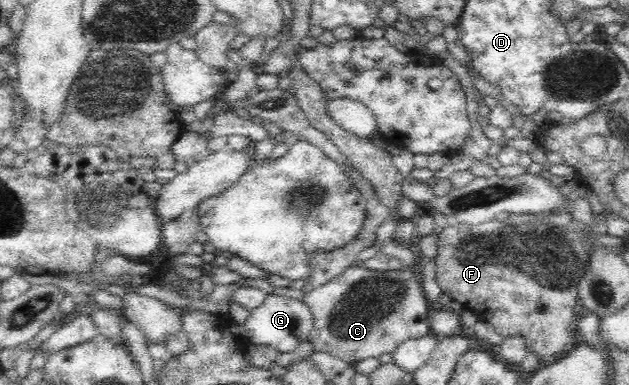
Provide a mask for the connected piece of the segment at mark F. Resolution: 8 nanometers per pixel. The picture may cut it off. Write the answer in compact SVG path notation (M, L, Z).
M559 208L559 210L544 212L538 215L509 215L490 221L483 225L470 226L470 225L448 225L437 238L437 256L435 257L437 282L442 289L442 292L450 298L450 300L458 300L466 306L467 309L472 310L481 321L488 321L493 326L496 333L507 339L508 337L522 336L527 347L527 353L536 355L540 363L550 364L560 360L562 356L570 354L574 350L574 346L579 343L577 334L575 333L574 326L574 307L578 298L578 283L581 282L585 275L585 268L587 262L590 260L591 254L598 248L594 246L591 241L592 236L596 234L594 227L596 221L580 222L576 220L572 213Z

